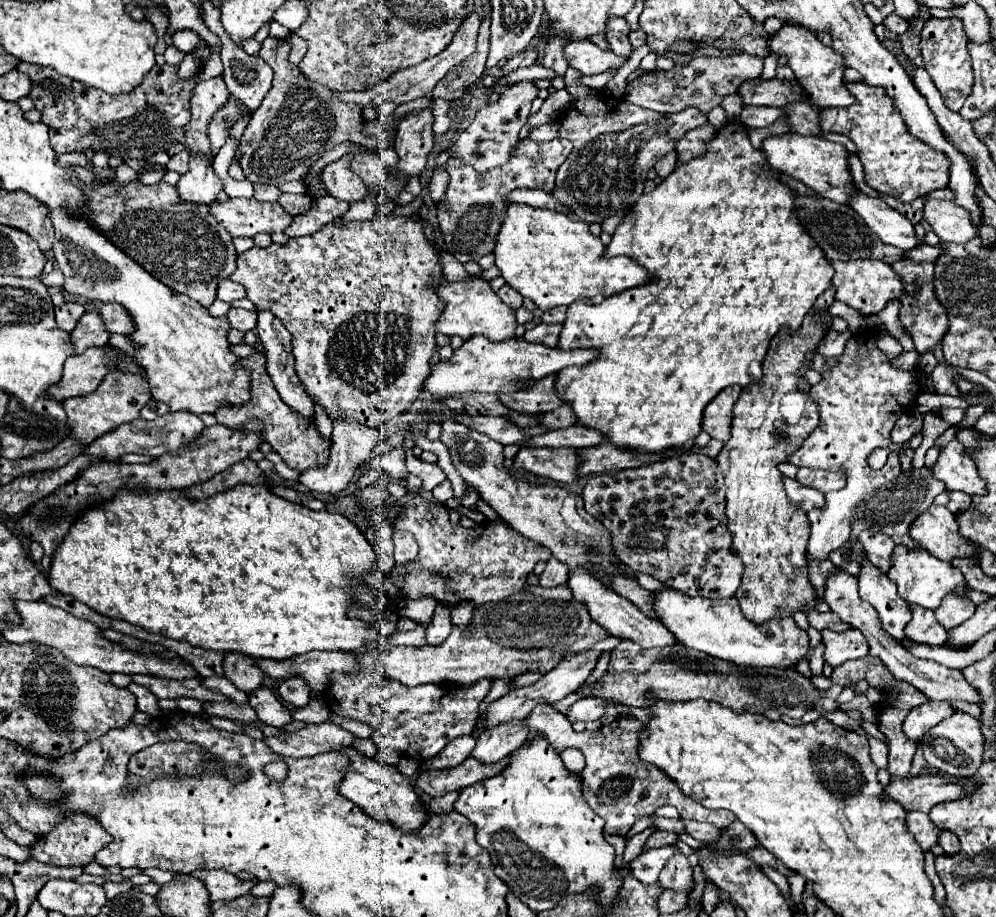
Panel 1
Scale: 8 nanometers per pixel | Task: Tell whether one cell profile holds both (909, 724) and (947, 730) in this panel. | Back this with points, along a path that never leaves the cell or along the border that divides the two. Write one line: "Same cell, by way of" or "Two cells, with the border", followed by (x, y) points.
Two cells, with the border (920, 742), (922, 740), (922, 737), (930, 729), (932, 729), (932, 727), (939, 725), (943, 720), (947, 720), (947, 718), (951, 717), (957, 710)

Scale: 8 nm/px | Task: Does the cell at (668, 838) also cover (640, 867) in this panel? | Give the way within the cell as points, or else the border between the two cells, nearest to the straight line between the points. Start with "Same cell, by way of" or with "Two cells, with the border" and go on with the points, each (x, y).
Two cells, with the border (643, 850), (667, 847), (668, 845), (676, 844)

